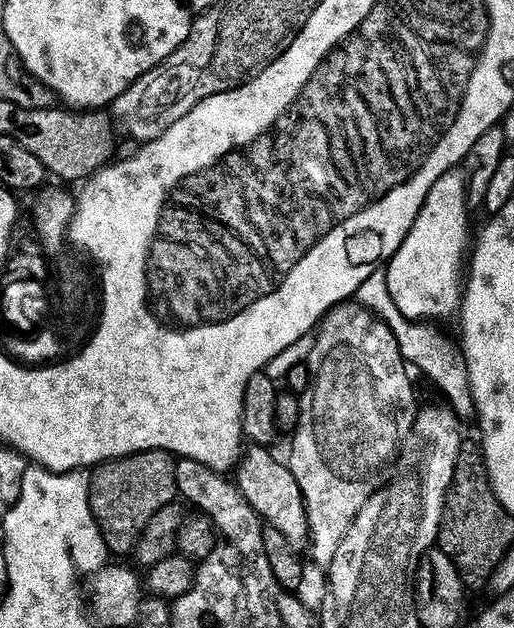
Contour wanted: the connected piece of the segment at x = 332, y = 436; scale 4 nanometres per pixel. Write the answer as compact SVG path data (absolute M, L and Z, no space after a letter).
M343 304L334 307L322 319L312 339L313 346L310 349L310 357L308 359L310 386L300 395L302 411L300 412L298 427L292 433L294 443L290 446L288 465L306 501L306 516L310 522L308 554L311 554L322 565L322 568L329 568L336 556L336 552L340 548L340 544L344 540L344 536L348 532L348 528L352 528L352 524L356 520L356 516L360 516L364 504L368 504L368 500L374 495L375 490L379 489L380 481L378 482L378 473L386 465L387 469L395 461L396 455L404 441L404 426L402 430L402 426L398 421L401 420L402 413L414 402L414 386L406 379L408 363L402 358L401 348L398 346L398 342L395 340L392 331L389 330L382 319L375 317L374 314L369 312L367 307L359 304Z

